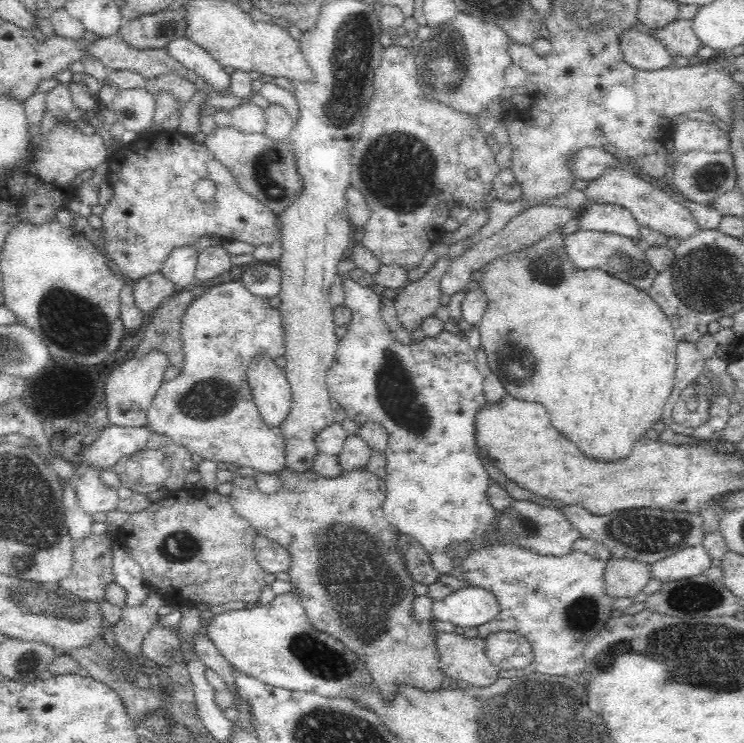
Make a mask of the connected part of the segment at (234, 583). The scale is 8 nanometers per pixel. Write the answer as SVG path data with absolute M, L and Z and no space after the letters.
M171 492L148 508L129 514L126 523L121 527L118 536L142 565L146 582L152 586L159 586L172 604L192 605L198 600L208 605L240 601L256 602L260 600L264 586L268 586L266 574L270 572L257 561L254 546L257 532L250 522L237 514L229 501L229 496L207 492L204 495L198 493L194 499L182 498Z

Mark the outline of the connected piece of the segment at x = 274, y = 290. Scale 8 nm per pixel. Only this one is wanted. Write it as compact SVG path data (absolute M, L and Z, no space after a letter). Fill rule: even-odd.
M252 262L245 266L239 281L251 294L269 300L279 296L281 269L262 262Z

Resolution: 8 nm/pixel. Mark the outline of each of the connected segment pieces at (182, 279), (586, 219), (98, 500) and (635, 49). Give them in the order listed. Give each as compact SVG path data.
M185 245L174 248L169 258L162 266L162 273L174 281L181 289L196 284L195 275L197 272L199 252L194 245Z
M588 205L579 219L581 230L620 234L632 240L640 236L637 220L623 206Z
M90 468L82 469L79 477L74 479L79 503L84 512L90 516L96 512L111 511L119 501L117 490L100 481L99 471Z
M634 26L619 35L620 53L630 66L655 71L673 65L674 58L657 39L639 32Z

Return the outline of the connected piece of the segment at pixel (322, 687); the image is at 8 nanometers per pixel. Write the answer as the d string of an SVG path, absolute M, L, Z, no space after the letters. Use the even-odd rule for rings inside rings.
M292 590L276 595L271 603L259 607L230 608L220 614L212 614L211 620L204 623L202 629L204 638L214 644L238 673L248 674L272 686L286 687L288 690L310 690L322 696L340 697L342 688L360 680L370 682L370 671L355 652L336 641L334 636L320 633L310 626L301 599Z

